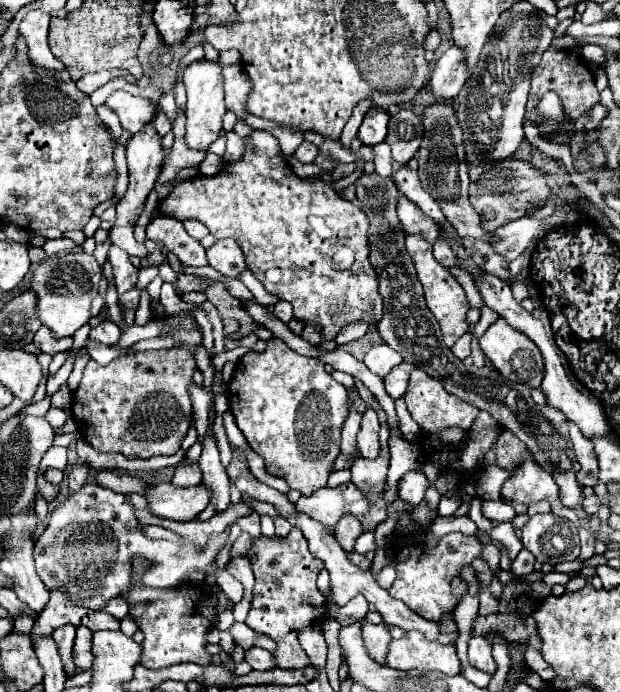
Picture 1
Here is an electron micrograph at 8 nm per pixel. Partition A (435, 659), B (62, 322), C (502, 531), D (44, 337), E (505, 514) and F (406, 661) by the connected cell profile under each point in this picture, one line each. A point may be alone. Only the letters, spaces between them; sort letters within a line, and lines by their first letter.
A F
B
C
D
E

